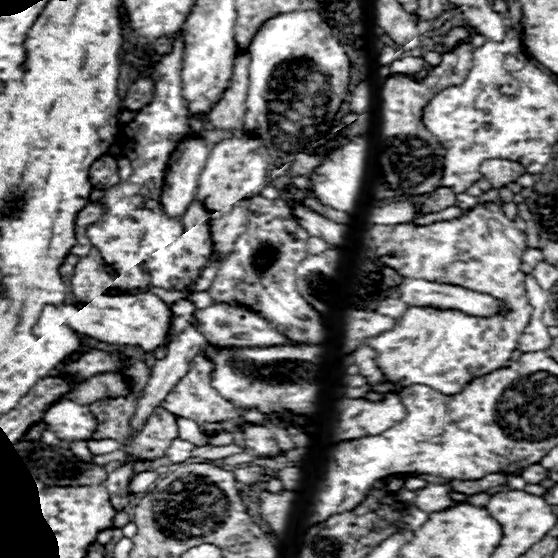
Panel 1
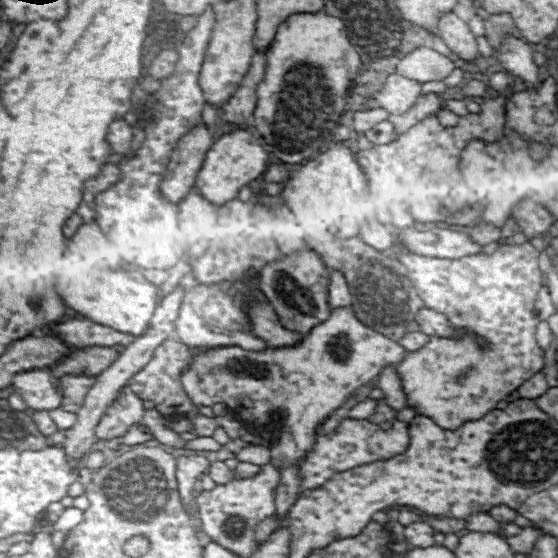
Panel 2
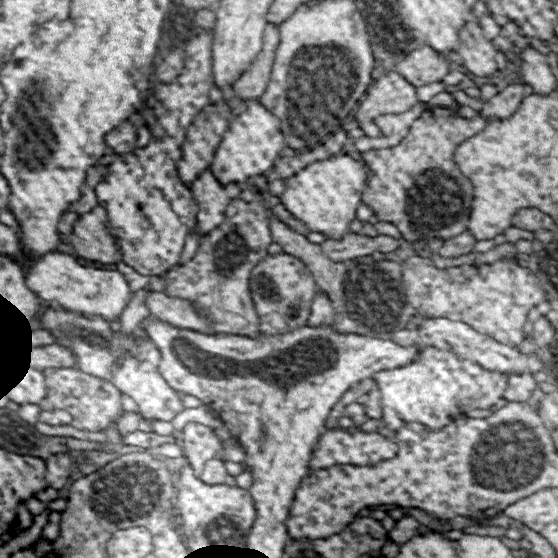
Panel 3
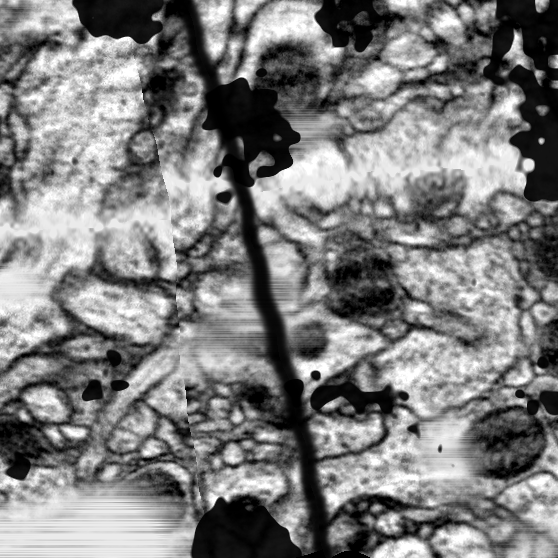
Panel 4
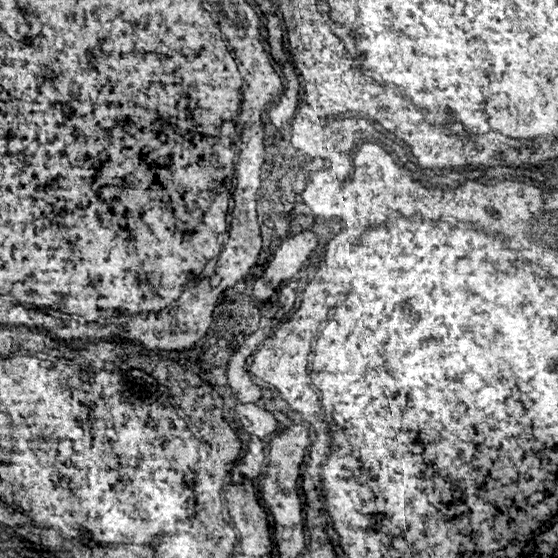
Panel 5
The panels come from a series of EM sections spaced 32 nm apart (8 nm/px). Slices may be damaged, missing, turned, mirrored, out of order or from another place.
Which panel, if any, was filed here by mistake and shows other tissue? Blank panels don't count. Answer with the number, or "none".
5

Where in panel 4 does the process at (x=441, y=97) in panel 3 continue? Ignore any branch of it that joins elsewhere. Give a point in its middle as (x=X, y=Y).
(x=432, y=90)

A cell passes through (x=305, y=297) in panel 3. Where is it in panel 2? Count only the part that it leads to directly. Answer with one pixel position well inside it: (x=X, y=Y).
(x=298, y=286)

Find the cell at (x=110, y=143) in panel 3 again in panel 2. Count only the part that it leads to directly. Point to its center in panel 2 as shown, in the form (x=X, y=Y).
(x=121, y=135)

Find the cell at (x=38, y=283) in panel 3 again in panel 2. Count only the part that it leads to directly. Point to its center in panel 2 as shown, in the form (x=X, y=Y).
(x=125, y=302)

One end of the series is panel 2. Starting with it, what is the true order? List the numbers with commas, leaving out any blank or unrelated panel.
2, 4, 1, 3

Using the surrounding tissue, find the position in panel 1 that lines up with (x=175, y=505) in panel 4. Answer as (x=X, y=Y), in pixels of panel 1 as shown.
(x=217, y=505)

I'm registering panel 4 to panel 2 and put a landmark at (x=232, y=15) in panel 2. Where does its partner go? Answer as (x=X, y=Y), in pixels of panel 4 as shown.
(x=207, y=3)

